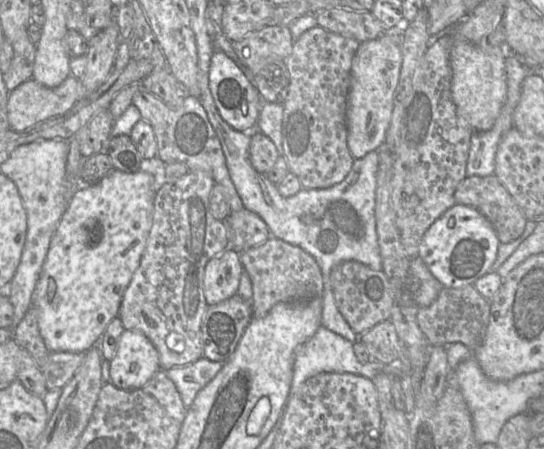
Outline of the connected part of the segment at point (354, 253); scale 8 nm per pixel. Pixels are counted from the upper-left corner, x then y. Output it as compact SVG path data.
M209 72L198 74L197 79L200 88L199 100L221 142L231 179L244 208L258 214L264 220L271 231L271 237L298 246L314 257L323 278L321 326L352 343L358 341L359 335L348 325L336 305L331 272L336 265L350 260L360 262L372 270L383 271L375 218L378 150L373 150L362 158L354 159L346 178L332 187L302 188L293 196L283 197L277 185L252 166L249 155L251 138L233 129L222 119L209 87Z

